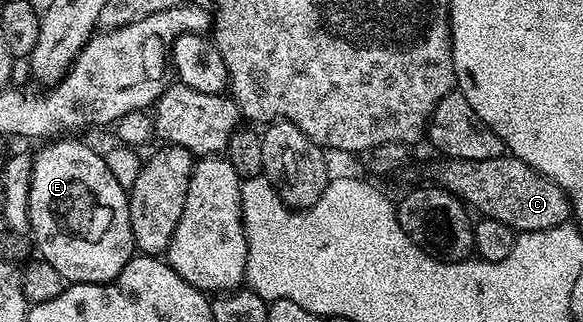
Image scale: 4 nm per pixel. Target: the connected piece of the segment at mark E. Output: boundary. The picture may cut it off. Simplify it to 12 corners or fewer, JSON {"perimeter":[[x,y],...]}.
{"perimeter":[[59,137],[32,158],[30,238],[68,283],[136,254],[129,191]]}

